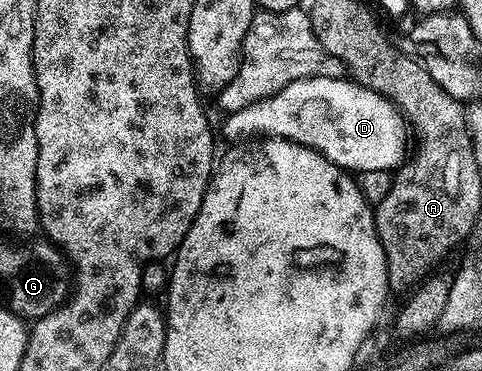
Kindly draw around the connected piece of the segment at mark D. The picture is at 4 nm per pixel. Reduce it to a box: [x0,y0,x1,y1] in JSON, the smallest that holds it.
[223,76,409,172]

